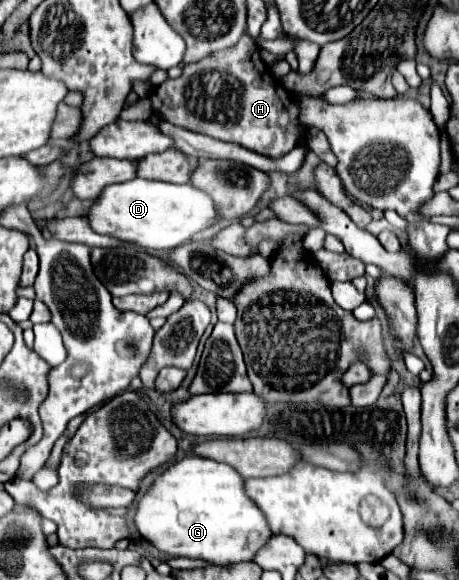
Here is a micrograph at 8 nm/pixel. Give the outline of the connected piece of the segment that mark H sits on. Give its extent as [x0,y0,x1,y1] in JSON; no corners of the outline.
[150,34,306,158]

